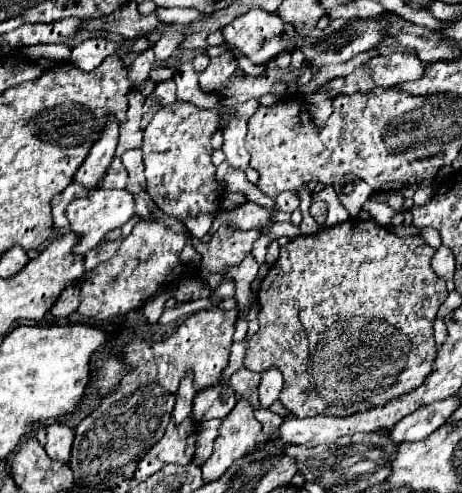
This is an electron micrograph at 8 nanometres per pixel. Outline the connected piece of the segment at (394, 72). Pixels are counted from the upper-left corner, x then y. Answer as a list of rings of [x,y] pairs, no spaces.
[[[393,53],[393,55],[377,55],[363,63],[367,67],[373,83],[377,87],[389,89],[397,87],[405,81],[415,81],[423,75],[423,63],[415,53]]]

